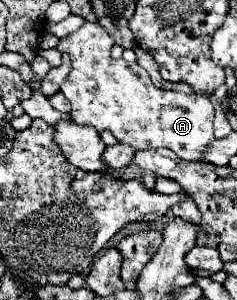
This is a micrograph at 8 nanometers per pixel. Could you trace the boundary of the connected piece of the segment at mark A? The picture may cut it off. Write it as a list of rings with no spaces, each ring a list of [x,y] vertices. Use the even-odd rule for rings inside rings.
[[[84,23],[78,31],[64,37],[58,43],[58,51],[66,51],[72,59],[72,71],[62,83],[62,93],[72,105],[70,117],[78,125],[92,125],[96,131],[110,131],[120,143],[128,143],[134,149],[172,149],[180,159],[200,161],[202,151],[214,141],[214,105],[204,95],[184,95],[176,91],[156,89],[150,75],[138,63],[126,63],[124,59],[112,59],[110,49],[114,41],[98,23]]]

